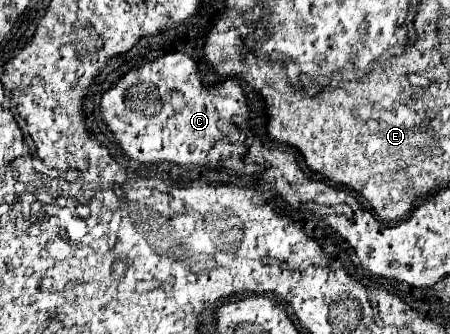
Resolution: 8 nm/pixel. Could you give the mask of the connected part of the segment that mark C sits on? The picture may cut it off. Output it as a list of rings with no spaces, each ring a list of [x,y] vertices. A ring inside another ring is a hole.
[[[166,54],[154,60],[140,60],[136,68],[128,70],[120,80],[102,94],[100,118],[108,132],[118,140],[118,146],[140,164],[170,162],[176,166],[192,166],[204,162],[210,168],[210,146],[216,138],[228,136],[232,142],[245,141],[246,136],[228,117],[251,114],[248,99],[236,80],[226,80],[222,86],[204,86],[196,62],[188,54]]]

